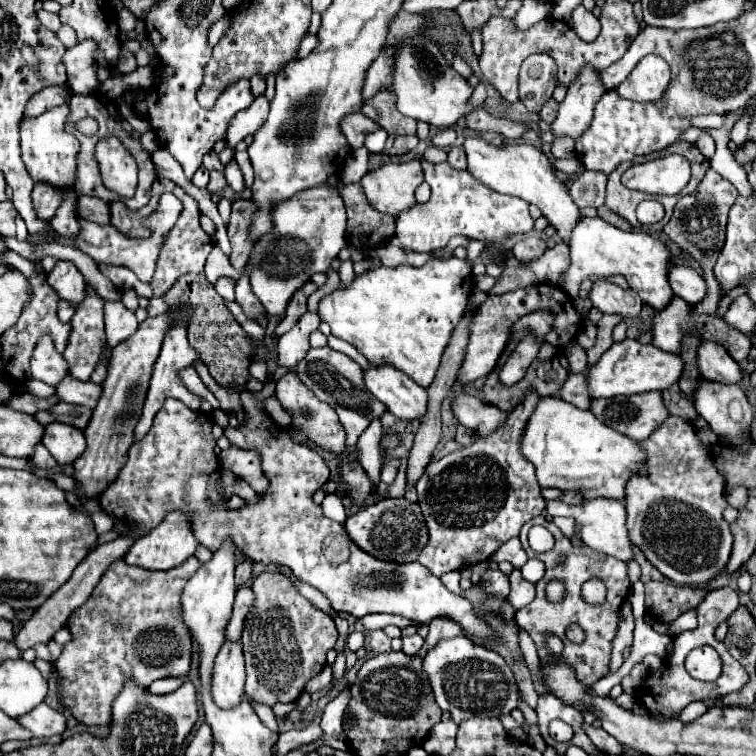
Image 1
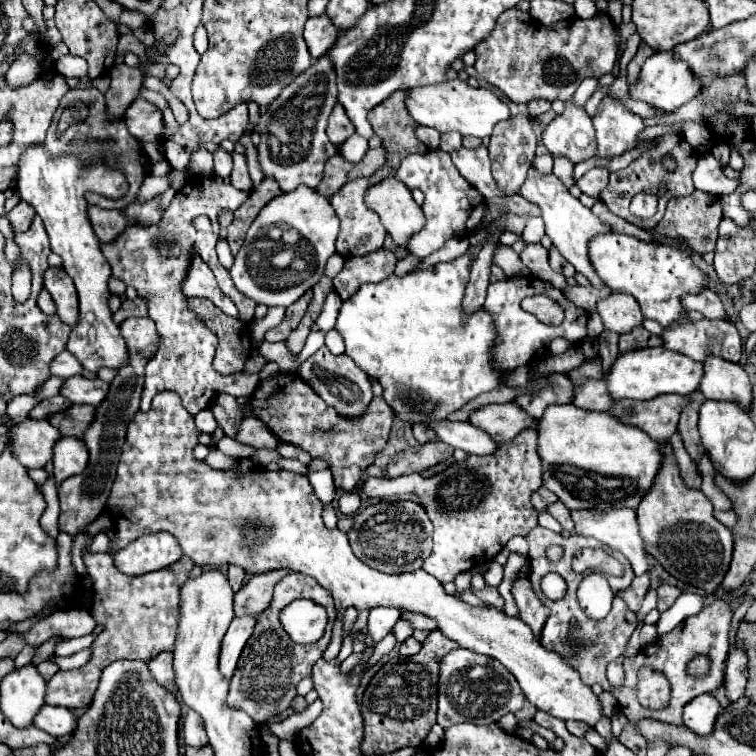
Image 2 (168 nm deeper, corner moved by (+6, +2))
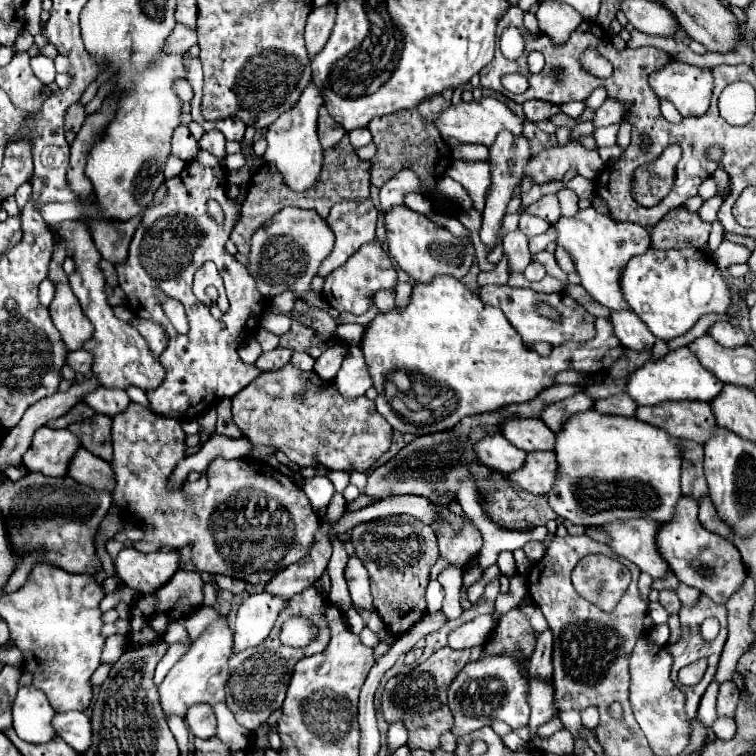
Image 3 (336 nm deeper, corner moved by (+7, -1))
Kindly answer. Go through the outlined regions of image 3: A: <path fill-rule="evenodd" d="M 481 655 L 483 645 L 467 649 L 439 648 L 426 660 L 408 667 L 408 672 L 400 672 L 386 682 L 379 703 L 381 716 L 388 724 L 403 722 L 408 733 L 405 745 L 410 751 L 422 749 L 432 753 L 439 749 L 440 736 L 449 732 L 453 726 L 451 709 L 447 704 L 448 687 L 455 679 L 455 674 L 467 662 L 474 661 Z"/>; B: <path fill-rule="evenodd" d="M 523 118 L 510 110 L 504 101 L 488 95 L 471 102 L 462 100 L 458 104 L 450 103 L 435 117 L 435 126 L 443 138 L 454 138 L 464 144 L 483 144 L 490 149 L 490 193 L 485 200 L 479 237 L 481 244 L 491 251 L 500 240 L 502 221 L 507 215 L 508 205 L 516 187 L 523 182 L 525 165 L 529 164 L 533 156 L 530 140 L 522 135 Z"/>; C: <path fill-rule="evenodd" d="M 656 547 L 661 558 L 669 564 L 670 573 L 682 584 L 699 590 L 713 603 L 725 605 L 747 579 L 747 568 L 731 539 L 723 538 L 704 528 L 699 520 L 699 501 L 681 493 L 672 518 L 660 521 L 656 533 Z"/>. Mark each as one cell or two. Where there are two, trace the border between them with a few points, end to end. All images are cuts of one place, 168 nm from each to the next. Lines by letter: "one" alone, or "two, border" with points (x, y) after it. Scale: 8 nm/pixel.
A: one
B: two, border (521, 135), (513, 134), (508, 130), (502, 130), (494, 138), (490, 147)
C: one

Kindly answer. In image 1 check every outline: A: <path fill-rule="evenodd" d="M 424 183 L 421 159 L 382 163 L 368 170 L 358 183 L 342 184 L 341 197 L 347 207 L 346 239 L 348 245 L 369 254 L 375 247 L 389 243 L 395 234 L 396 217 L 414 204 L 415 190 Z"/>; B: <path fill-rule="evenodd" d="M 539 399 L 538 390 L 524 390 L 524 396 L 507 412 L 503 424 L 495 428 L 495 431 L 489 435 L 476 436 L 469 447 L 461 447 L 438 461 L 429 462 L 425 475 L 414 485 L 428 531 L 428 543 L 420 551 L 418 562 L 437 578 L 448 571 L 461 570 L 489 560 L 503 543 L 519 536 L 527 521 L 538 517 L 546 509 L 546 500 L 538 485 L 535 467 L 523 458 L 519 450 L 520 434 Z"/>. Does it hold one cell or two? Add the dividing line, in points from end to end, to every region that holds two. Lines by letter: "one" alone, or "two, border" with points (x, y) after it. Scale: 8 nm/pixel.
A: two, border (358, 182), (365, 198), (375, 209), (387, 212), (395, 218)
B: one

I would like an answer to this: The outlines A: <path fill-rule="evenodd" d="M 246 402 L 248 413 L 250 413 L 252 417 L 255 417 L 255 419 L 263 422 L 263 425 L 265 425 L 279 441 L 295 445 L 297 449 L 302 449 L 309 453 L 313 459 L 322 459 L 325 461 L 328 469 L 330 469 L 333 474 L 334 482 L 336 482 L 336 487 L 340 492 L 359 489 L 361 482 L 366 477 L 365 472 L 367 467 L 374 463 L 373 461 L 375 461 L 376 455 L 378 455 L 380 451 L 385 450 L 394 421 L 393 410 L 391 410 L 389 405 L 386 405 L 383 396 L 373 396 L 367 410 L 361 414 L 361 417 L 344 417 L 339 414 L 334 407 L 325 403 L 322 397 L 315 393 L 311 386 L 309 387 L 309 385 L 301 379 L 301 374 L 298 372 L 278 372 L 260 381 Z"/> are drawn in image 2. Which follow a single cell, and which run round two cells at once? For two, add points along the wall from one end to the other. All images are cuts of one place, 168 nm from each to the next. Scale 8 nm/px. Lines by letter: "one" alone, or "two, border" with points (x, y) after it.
A: one

